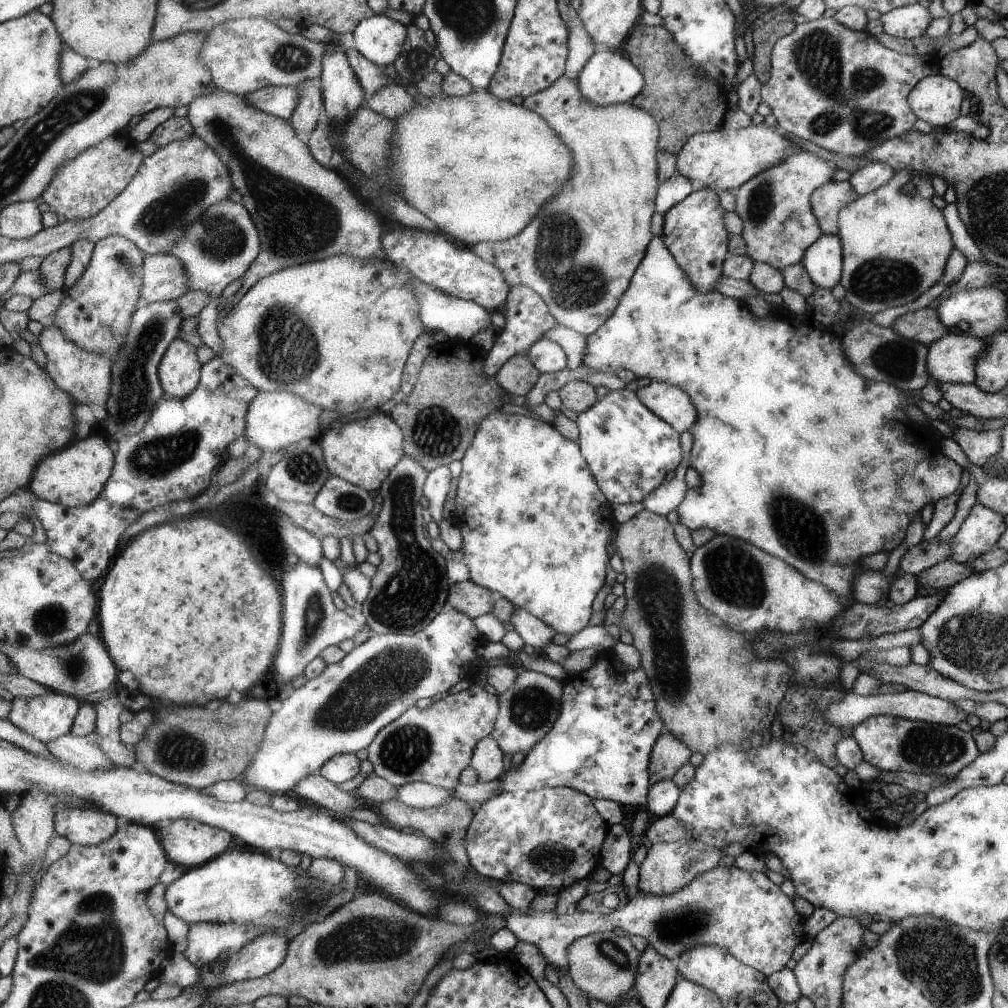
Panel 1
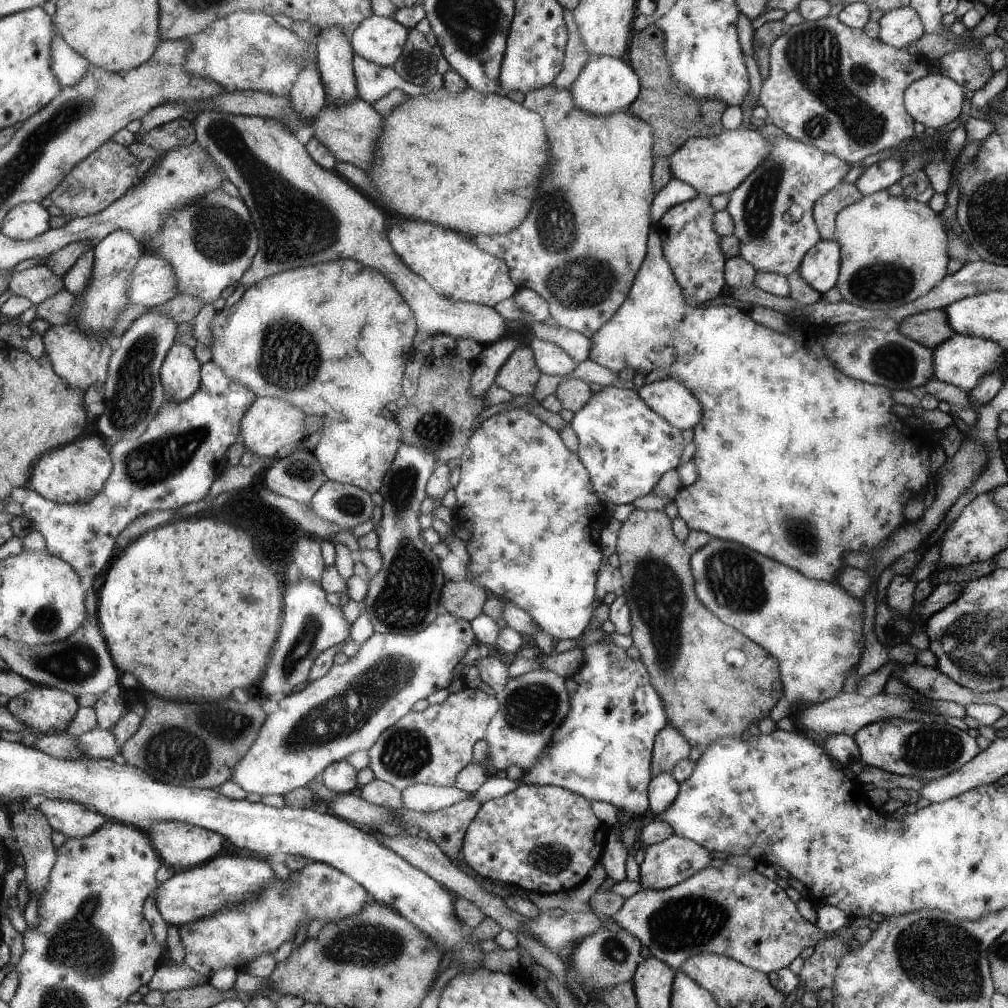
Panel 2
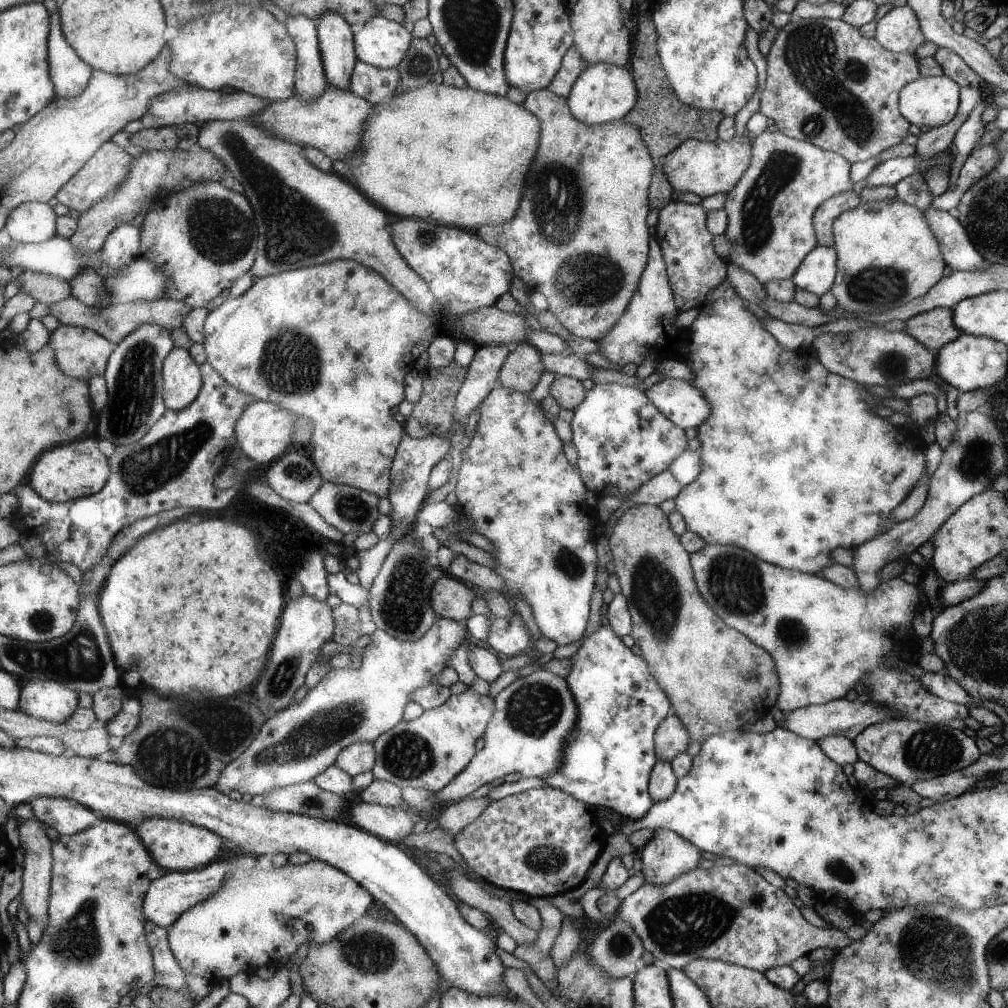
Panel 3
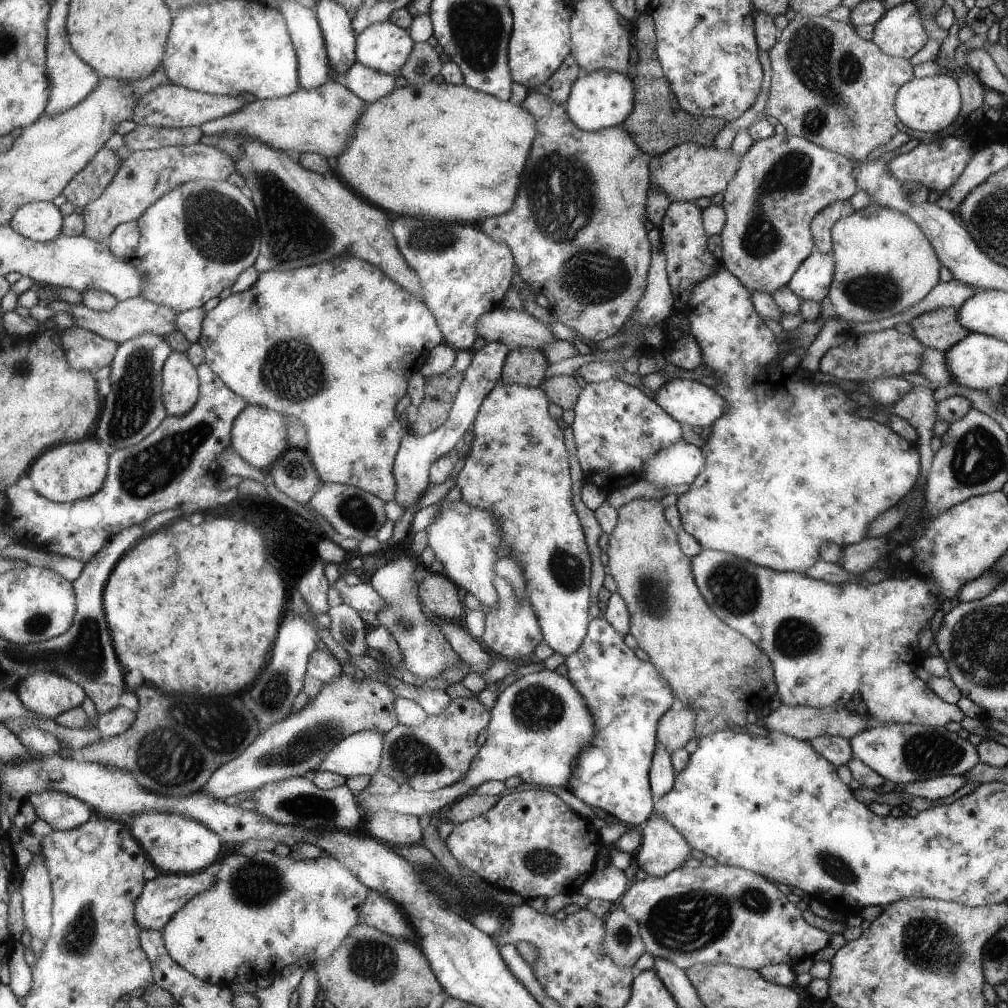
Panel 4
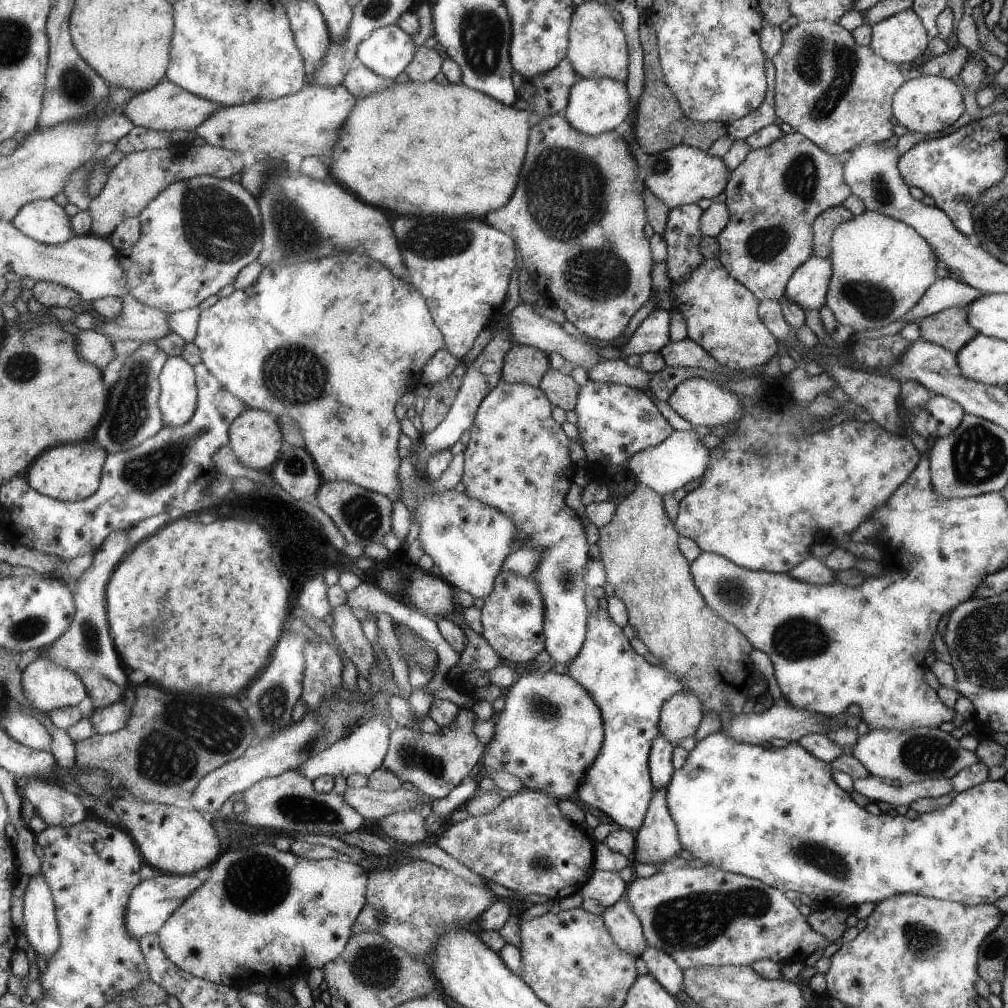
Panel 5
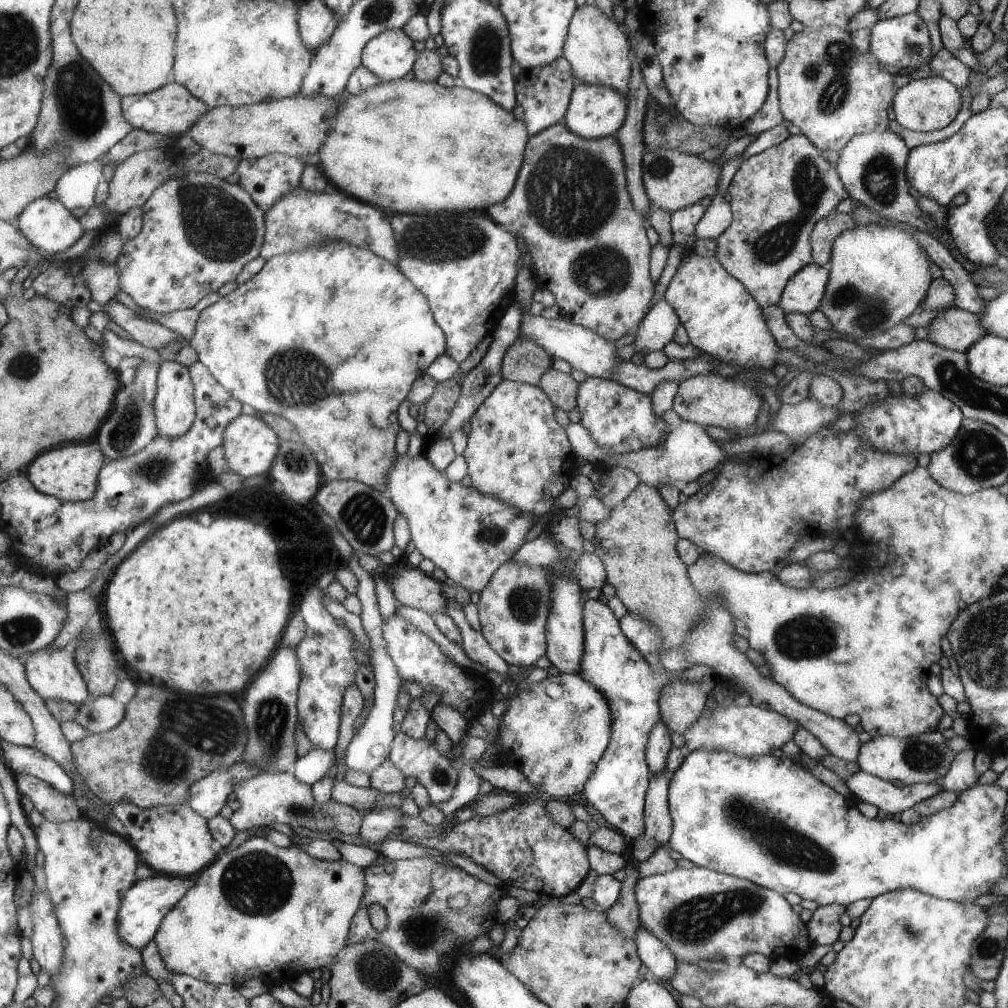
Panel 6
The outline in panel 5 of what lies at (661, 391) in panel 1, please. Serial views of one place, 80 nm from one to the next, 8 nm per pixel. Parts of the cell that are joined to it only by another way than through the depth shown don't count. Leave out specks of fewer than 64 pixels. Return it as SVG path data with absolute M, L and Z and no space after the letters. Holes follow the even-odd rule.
M691 377L676 384L676 388L667 395L665 400L669 408L691 424L692 427L700 429L702 427L716 427L724 424L734 424L743 414L743 402L740 396L717 386L714 381Z

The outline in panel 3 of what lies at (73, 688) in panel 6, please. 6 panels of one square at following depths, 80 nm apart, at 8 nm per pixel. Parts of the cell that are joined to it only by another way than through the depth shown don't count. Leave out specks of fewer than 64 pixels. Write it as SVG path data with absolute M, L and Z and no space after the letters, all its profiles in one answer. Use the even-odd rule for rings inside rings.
M39 678L23 683L22 693L18 702L18 710L29 715L32 720L50 723L65 723L72 714L75 714L78 706L79 692L56 680L44 681Z

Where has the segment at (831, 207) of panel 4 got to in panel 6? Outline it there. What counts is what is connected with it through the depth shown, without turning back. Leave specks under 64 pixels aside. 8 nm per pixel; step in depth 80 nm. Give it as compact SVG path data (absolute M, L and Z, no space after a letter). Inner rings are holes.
M831 210L825 217L817 221L810 232L812 262L818 265L827 264L834 238L846 230L856 227L854 218L849 213Z

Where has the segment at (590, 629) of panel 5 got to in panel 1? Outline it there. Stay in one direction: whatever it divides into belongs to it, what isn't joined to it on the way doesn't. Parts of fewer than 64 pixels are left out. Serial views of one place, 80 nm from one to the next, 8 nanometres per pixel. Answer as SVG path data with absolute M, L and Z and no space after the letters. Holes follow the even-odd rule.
M612 650L604 652L604 655L598 658L587 670L580 672L574 677L562 683L562 704L559 707L558 716L555 717L551 728L534 744L531 750L524 753L520 764L510 765L504 776L497 778L501 783L502 791L499 793L513 793L515 791L534 791L543 787L569 787L578 790L583 794L589 795L592 799L609 799L617 804L627 804L627 806L643 807L646 803L646 794L649 792L650 785L650 750L654 746L662 730L662 719L658 717L657 707L654 703L654 695L650 689L650 682L647 680L646 671L640 666L633 670L627 670L616 658Z

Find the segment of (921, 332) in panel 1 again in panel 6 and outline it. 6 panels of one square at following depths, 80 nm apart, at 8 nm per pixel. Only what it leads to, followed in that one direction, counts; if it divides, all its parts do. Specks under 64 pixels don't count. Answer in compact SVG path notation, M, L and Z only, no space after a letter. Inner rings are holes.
M956 306L941 309L926 328L930 343L962 353L988 334L975 313Z

